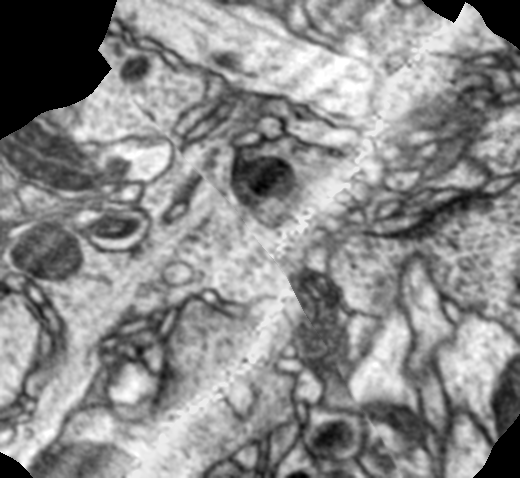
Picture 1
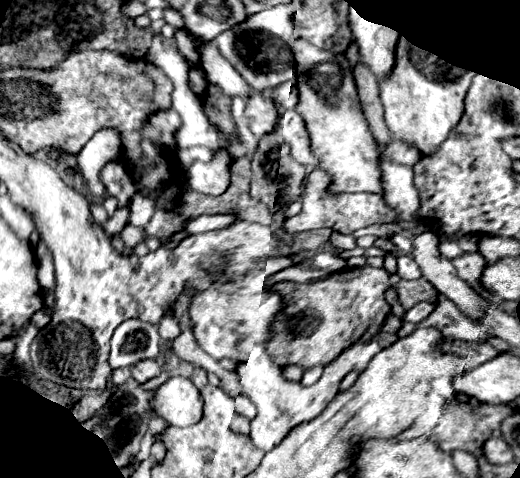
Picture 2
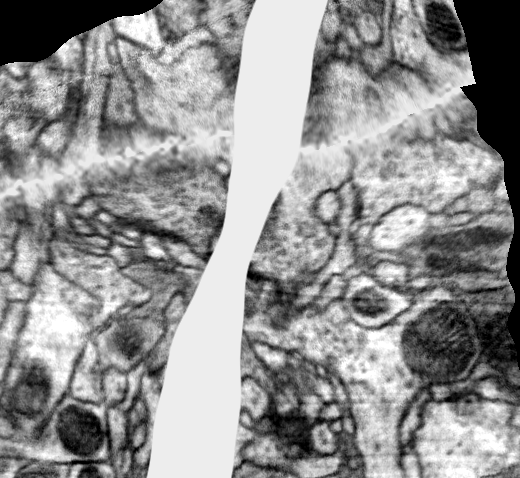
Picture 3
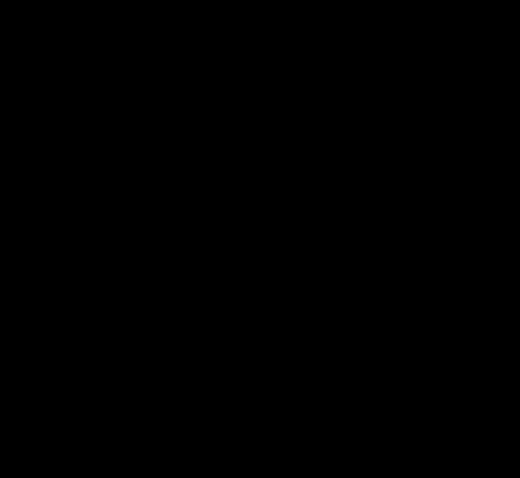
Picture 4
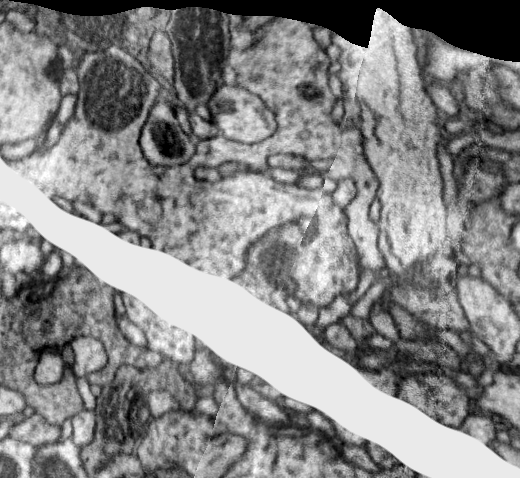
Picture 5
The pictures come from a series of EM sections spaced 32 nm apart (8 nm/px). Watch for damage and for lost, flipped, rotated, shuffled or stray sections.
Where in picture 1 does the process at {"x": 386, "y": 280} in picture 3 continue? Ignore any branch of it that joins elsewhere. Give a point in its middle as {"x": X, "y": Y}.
{"x": 129, "y": 192}

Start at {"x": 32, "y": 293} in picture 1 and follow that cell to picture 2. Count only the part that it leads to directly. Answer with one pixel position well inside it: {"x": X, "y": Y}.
{"x": 41, "y": 319}

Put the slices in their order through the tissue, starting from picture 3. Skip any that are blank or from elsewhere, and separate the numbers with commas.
3, 2, 5, 1

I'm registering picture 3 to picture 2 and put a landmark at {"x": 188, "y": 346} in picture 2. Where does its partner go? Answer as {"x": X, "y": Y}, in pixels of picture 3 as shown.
{"x": 340, "y": 261}

